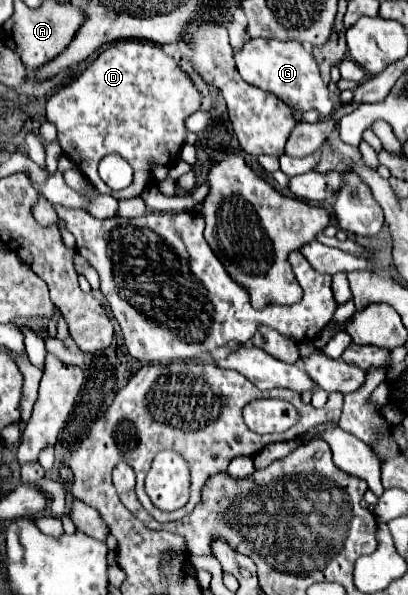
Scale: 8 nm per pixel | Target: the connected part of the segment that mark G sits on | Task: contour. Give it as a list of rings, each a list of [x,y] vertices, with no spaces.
[[[248,39],[242,49],[234,51],[234,59],[236,59],[236,69],[238,69],[238,73],[242,75],[244,81],[248,81],[250,85],[260,87],[262,91],[274,93],[278,99],[282,99],[294,111],[316,109],[320,113],[320,117],[324,117],[324,119],[328,115],[332,115],[334,101],[330,99],[330,91],[328,91],[328,87],[324,85],[324,81],[320,77],[314,55],[304,45],[300,45],[296,41],[278,41],[278,39]]]

